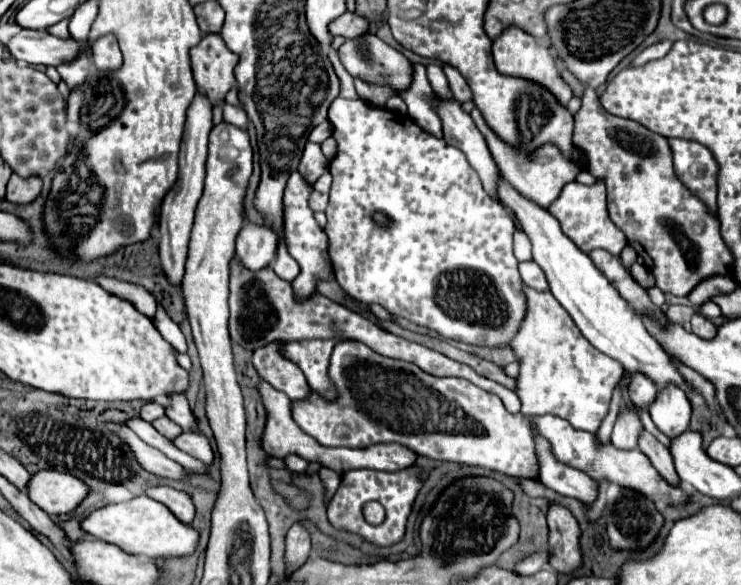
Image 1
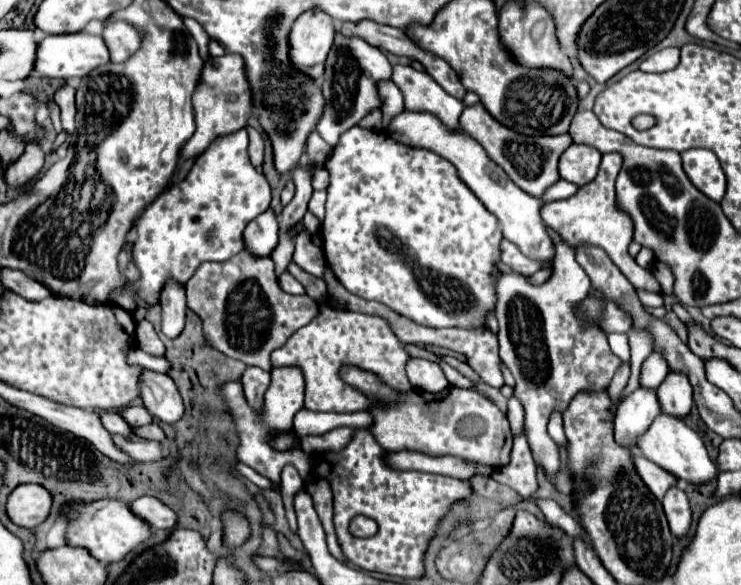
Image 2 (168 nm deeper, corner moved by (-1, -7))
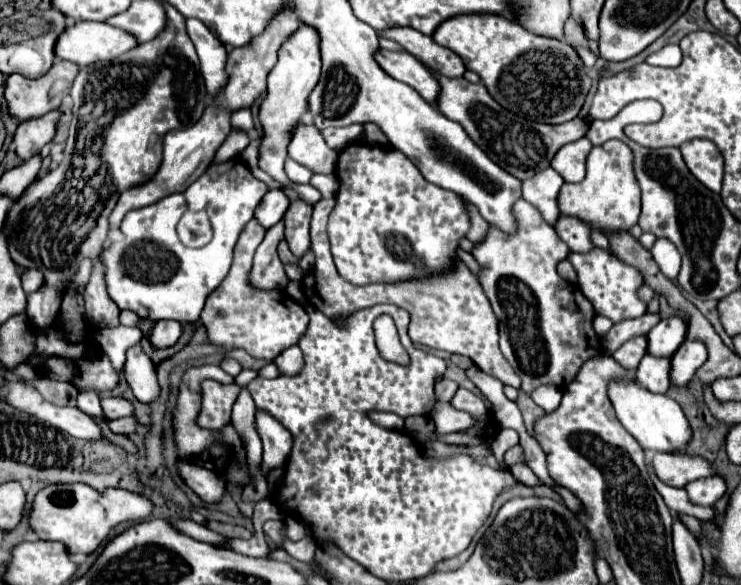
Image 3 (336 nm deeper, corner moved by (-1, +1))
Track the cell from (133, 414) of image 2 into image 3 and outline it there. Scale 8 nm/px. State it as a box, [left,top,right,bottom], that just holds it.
[102,398,132,420]

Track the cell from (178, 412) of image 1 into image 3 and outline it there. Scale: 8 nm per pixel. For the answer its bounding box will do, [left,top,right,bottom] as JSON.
[124,344,160,404]

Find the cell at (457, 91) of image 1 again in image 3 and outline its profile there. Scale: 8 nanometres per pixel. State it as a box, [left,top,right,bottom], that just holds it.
[380,28,466,78]

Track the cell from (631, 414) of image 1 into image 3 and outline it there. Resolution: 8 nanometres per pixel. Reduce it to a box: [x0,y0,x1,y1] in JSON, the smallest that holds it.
[636,354,670,394]

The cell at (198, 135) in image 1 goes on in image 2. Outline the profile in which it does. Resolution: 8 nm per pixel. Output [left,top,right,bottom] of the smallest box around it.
[160,280,186,338]

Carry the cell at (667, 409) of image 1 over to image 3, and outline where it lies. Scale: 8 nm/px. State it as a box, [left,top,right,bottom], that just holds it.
[672,338,708,386]

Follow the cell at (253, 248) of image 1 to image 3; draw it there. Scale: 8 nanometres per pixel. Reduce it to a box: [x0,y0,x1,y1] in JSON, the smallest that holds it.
[254,190,290,228]

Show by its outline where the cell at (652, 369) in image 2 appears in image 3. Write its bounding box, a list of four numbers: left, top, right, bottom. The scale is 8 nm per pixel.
[648,316,686,356]

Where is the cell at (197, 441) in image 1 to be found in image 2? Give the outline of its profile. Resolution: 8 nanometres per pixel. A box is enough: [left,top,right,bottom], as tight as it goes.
[114,436,164,462]

